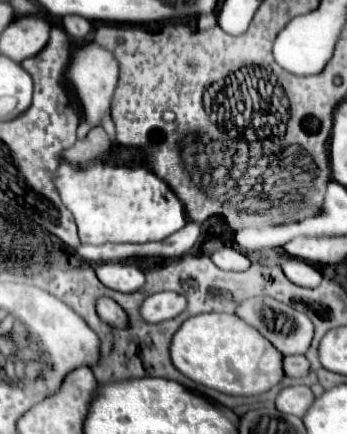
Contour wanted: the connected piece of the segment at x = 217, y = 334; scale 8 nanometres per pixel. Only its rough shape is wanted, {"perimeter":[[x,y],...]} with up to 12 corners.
{"perimeter":[[237,315],[187,319],[171,359],[191,381],[261,395],[283,355]]}

